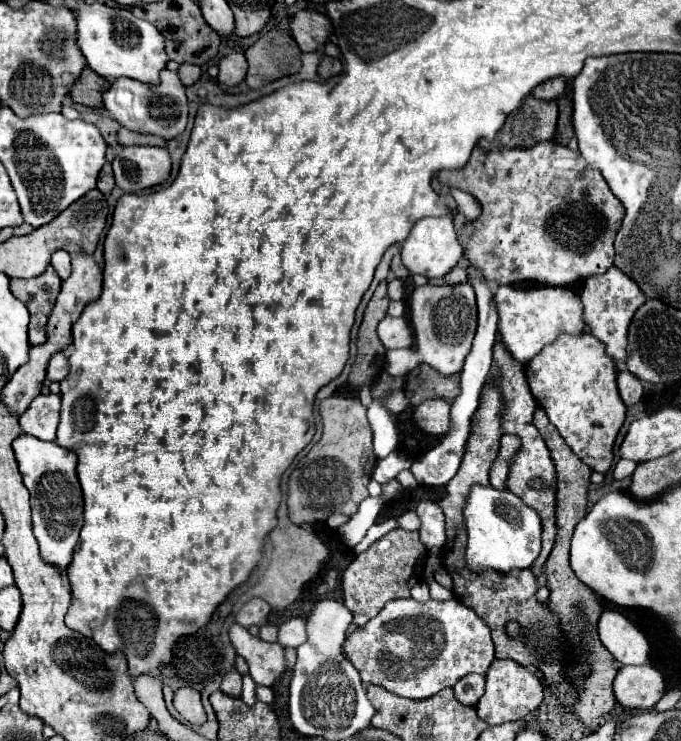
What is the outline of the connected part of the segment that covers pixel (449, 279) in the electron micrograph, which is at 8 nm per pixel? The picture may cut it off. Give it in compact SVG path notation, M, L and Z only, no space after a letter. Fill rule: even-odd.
M455 267L453 271L449 271L443 279L439 279L437 283L439 285L459 285L459 283L465 283L467 281L467 273L465 273L465 269L461 269L461 267Z

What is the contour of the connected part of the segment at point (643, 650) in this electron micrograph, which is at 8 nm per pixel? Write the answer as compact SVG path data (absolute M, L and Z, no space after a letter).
M603 611L599 617L599 639L621 665L641 665L649 661L649 641L617 611Z

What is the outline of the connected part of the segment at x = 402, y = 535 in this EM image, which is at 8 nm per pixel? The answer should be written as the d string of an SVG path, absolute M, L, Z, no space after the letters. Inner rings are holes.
M393 529L375 543L369 551L361 553L343 573L343 601L353 613L353 623L363 627L371 617L375 617L383 605L391 599L409 597L413 585L423 581L423 563L427 557L427 549L419 539L417 531ZM411 579L411 581L409 581Z

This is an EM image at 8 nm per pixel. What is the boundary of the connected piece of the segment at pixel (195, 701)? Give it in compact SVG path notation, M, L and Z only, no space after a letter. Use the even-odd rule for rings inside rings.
M179 689L179 691L175 691L173 705L183 715L183 719L187 719L193 725L203 725L207 721L207 715L205 715L203 705L201 705L201 697L199 697L199 693L195 689Z

